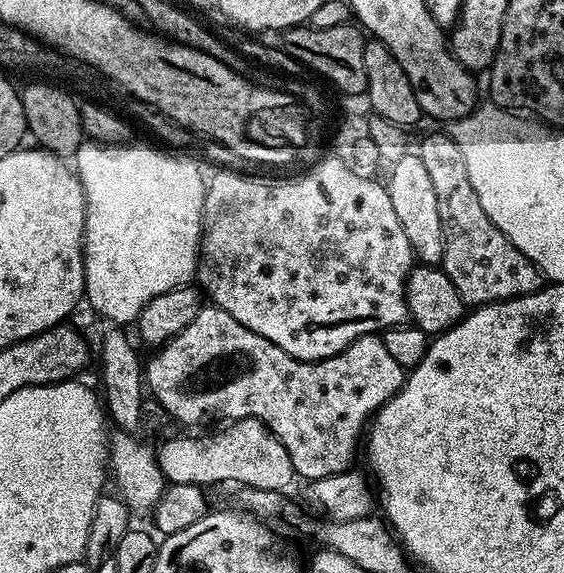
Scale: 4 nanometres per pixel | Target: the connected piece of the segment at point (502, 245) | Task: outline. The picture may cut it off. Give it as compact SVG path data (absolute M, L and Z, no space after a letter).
M449 132L430 133L422 142L416 146L419 159L424 162L427 174L433 184L436 194L436 204L440 210L440 227L444 227L444 255L440 268L447 273L448 278L455 284L460 299L466 307L477 307L480 305L491 305L497 301L507 301L513 297L523 297L543 288L544 278L542 273L528 258L488 219L484 207L480 207L480 195L472 187L472 179L468 179L468 167L464 163L464 155L456 139L450 137Z

